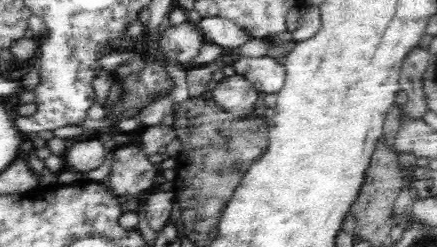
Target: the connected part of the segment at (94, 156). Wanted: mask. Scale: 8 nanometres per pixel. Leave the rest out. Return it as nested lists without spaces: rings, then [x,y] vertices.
[[[96,134],[71,141],[63,155],[63,161],[78,171],[78,178],[83,178],[88,171],[98,169],[106,155],[108,153],[104,149],[104,143]]]

